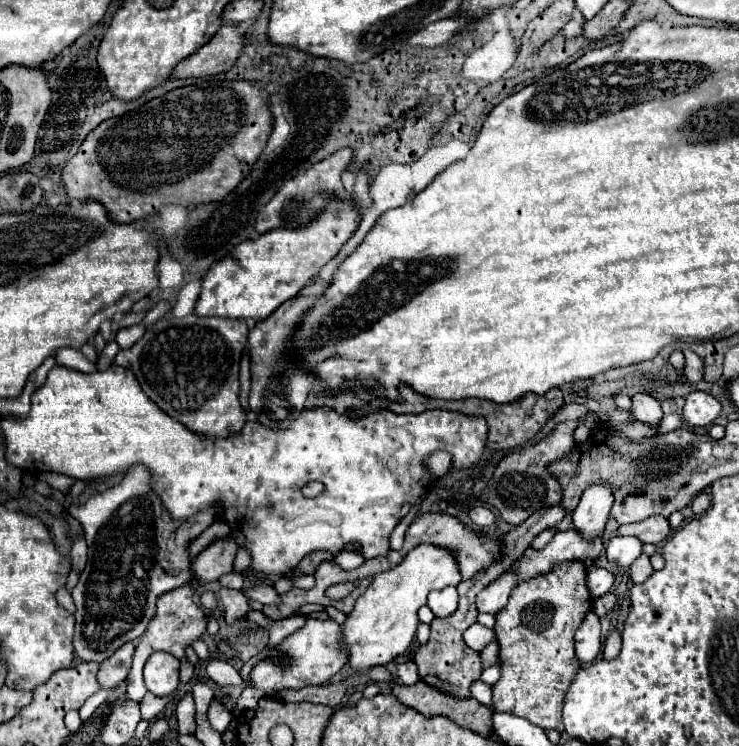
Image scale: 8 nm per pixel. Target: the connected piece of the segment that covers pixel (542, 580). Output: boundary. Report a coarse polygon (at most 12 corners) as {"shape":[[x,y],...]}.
{"shape":[[586,566],[514,586],[494,626],[496,712],[564,730]]}

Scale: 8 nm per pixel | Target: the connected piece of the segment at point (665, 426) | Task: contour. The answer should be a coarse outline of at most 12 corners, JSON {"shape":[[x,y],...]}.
{"shape":[[677,414],[664,415],[658,434],[680,428],[682,420]]}

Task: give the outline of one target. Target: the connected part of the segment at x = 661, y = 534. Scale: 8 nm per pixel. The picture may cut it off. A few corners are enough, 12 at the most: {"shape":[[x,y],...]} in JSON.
{"shape":[[650,516],[618,528],[644,544],[662,544],[670,534],[664,516]]}

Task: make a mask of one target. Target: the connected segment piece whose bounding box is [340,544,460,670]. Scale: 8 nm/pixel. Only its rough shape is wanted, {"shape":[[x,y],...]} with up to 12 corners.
{"shape":[[426,544],[374,578],[346,616],[354,670],[404,654],[428,592],[458,584]]}

